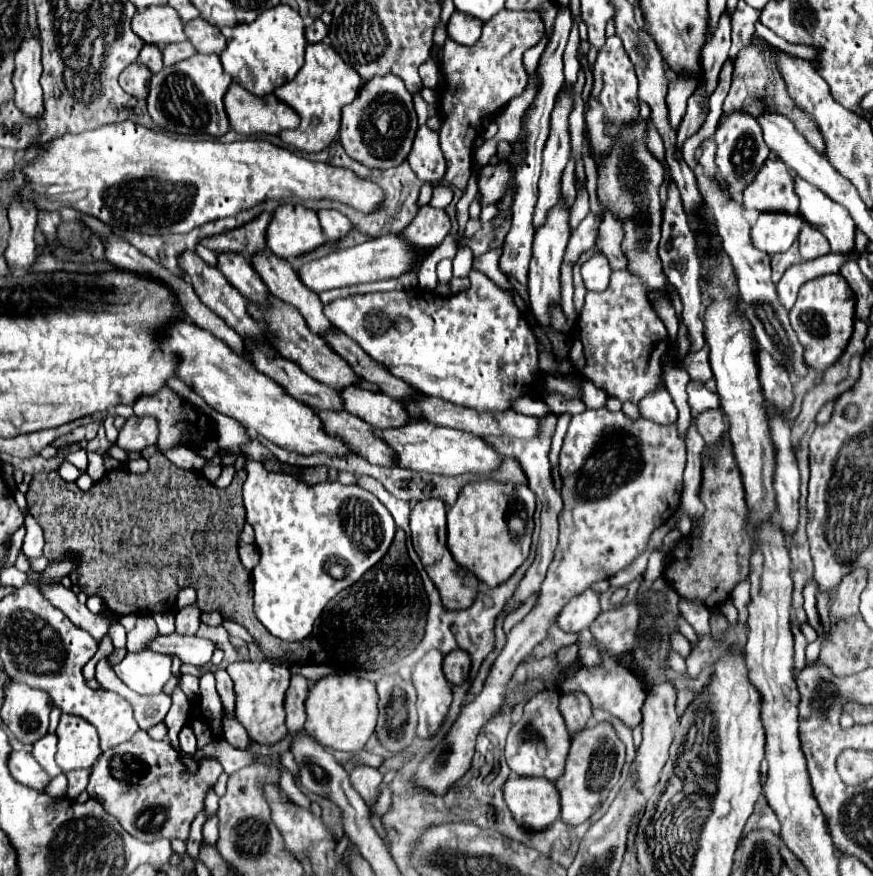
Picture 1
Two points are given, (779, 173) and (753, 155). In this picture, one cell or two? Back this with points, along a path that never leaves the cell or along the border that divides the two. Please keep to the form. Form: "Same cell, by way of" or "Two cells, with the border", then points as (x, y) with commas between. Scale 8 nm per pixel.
Two cells, with the border (741, 199), (744, 189), (754, 182), (755, 176), (762, 170), (763, 164), (771, 154)

